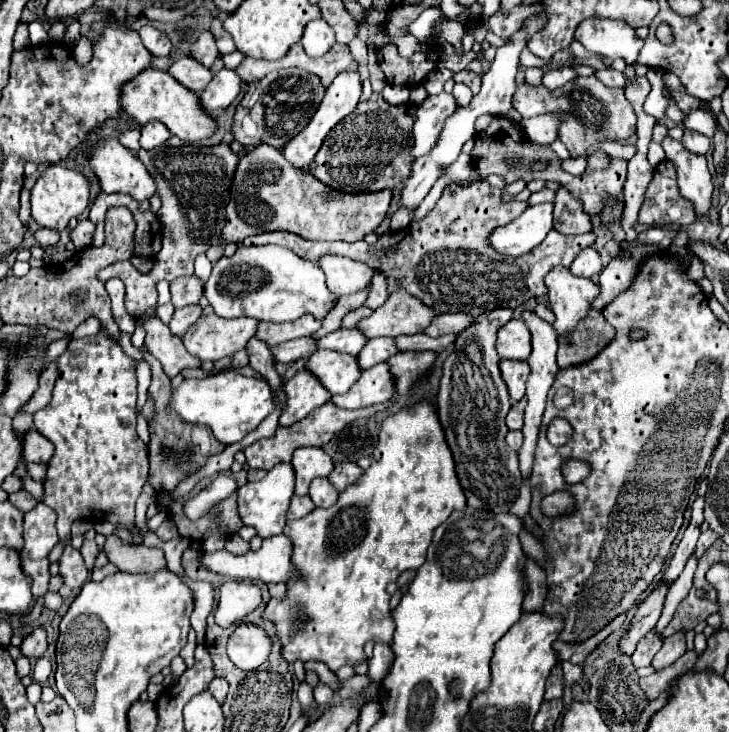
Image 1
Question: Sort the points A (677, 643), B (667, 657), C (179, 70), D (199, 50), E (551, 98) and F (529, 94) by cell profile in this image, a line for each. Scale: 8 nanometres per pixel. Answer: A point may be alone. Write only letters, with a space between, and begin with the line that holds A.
A B
C
D
E F

